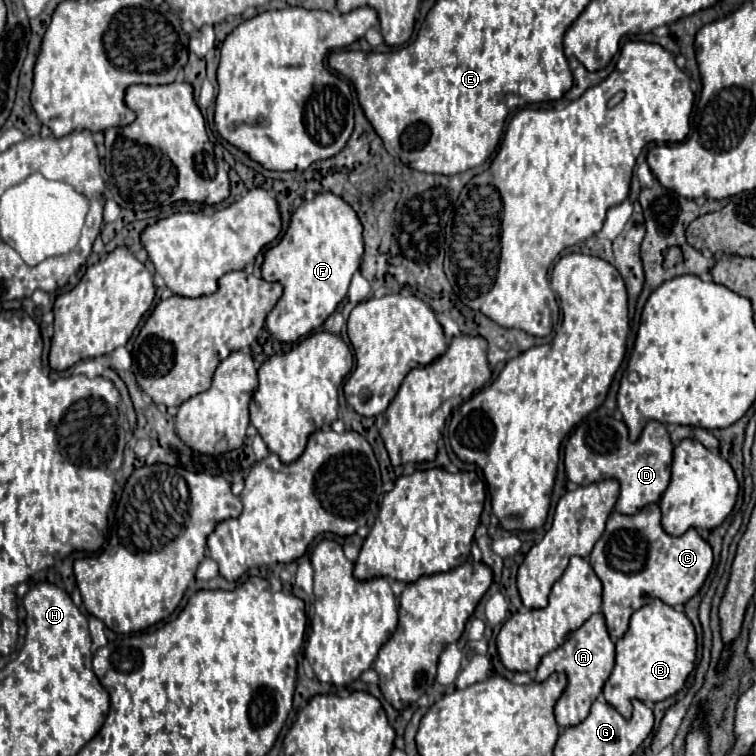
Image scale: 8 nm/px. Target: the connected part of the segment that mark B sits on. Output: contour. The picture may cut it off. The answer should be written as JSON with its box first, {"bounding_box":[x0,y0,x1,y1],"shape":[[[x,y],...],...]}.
{"bounding_box":[604,599,696,717],"shape":[[[654,599],[630,619],[630,629],[616,641],[616,667],[604,685],[604,699],[624,717],[632,715],[632,699],[644,703],[664,701],[684,689],[696,665],[696,631],[690,619],[674,607]]]}

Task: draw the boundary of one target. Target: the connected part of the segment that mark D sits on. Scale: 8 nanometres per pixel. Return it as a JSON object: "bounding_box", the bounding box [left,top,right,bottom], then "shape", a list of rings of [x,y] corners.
{"bounding_box":[564,415,672,515],"shape":[[[590,415],[576,425],[564,449],[566,475],[576,485],[590,485],[594,481],[616,479],[620,483],[620,497],[616,511],[624,515],[636,515],[646,503],[658,503],[666,487],[670,485],[672,465],[672,441],[666,427],[658,421],[650,421],[644,427],[644,435],[636,443],[628,439],[624,421],[614,417]]]}

